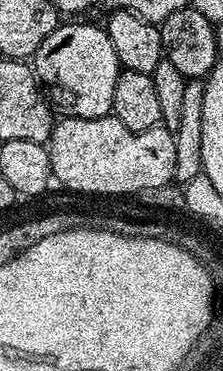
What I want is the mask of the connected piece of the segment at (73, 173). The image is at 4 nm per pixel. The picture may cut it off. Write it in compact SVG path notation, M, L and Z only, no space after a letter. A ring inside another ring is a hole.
M64 116L53 125L52 136L48 139L46 145L48 155L50 156L50 164L52 165L52 177L57 183L61 182L68 190L77 190L80 194L104 194L100 196L135 196L140 188L156 187L158 185L166 185L171 183L175 176L175 136L173 131L165 130L163 125L150 128L146 132L130 132L130 128L126 128L126 124L122 124L115 116L107 118L73 118Z

